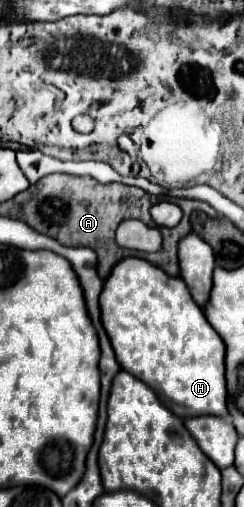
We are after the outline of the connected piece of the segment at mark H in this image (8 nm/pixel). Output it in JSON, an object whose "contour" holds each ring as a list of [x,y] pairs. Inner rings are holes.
{"contour":[[[124,257],[104,281],[100,315],[118,365],[152,387],[156,397],[178,417],[226,415],[224,353],[218,333],[206,323],[202,309],[192,303],[180,277],[164,275],[152,263]]]}

